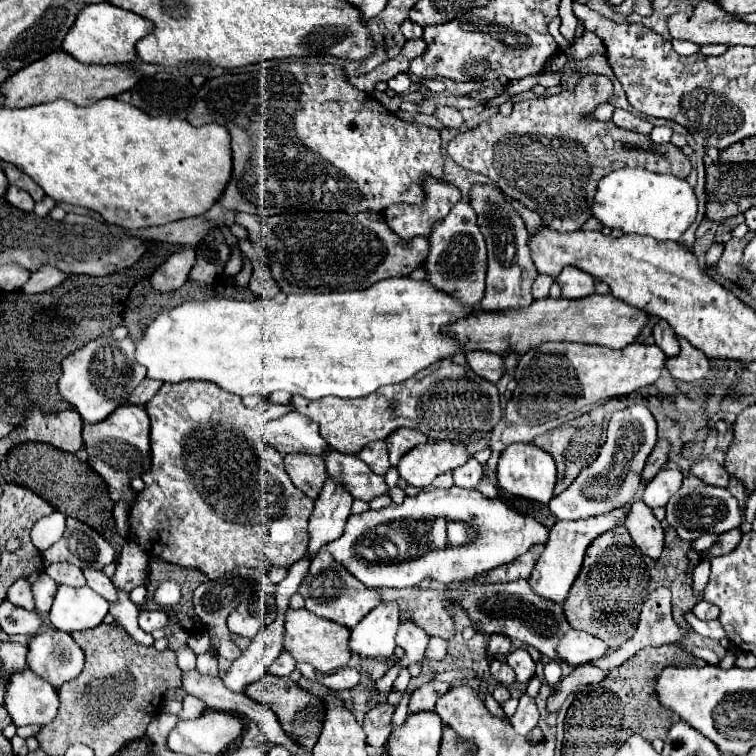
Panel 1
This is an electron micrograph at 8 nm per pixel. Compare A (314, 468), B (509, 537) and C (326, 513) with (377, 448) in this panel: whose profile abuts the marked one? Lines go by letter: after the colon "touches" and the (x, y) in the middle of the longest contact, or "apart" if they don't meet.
A: apart
B: apart
C: apart

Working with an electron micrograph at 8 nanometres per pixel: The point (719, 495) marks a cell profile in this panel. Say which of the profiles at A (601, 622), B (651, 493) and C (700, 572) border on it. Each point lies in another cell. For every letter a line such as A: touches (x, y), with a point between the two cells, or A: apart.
A: touches (679, 536)
B: touches (677, 491)
C: apart

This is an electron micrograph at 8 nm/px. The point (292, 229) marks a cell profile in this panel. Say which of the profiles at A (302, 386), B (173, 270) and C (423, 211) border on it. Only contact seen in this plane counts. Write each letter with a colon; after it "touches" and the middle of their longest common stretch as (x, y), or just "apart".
A: touches (344, 290)
B: apart
C: touches (397, 234)

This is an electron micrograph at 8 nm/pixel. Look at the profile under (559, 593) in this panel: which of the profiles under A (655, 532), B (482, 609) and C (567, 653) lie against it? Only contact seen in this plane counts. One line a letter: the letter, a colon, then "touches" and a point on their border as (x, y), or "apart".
A: touches (625, 515)
B: touches (541, 596)
C: apart

